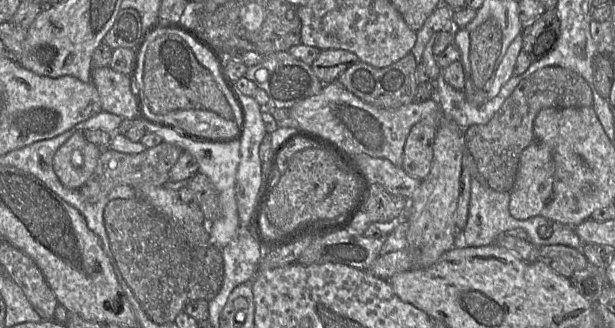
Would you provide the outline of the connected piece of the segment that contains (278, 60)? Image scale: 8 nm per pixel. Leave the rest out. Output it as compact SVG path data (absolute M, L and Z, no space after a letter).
M287 51L264 56L261 63L247 68L243 77L264 90L270 99L271 105L277 108L289 109L297 102L319 94L324 86L309 65L297 60Z

